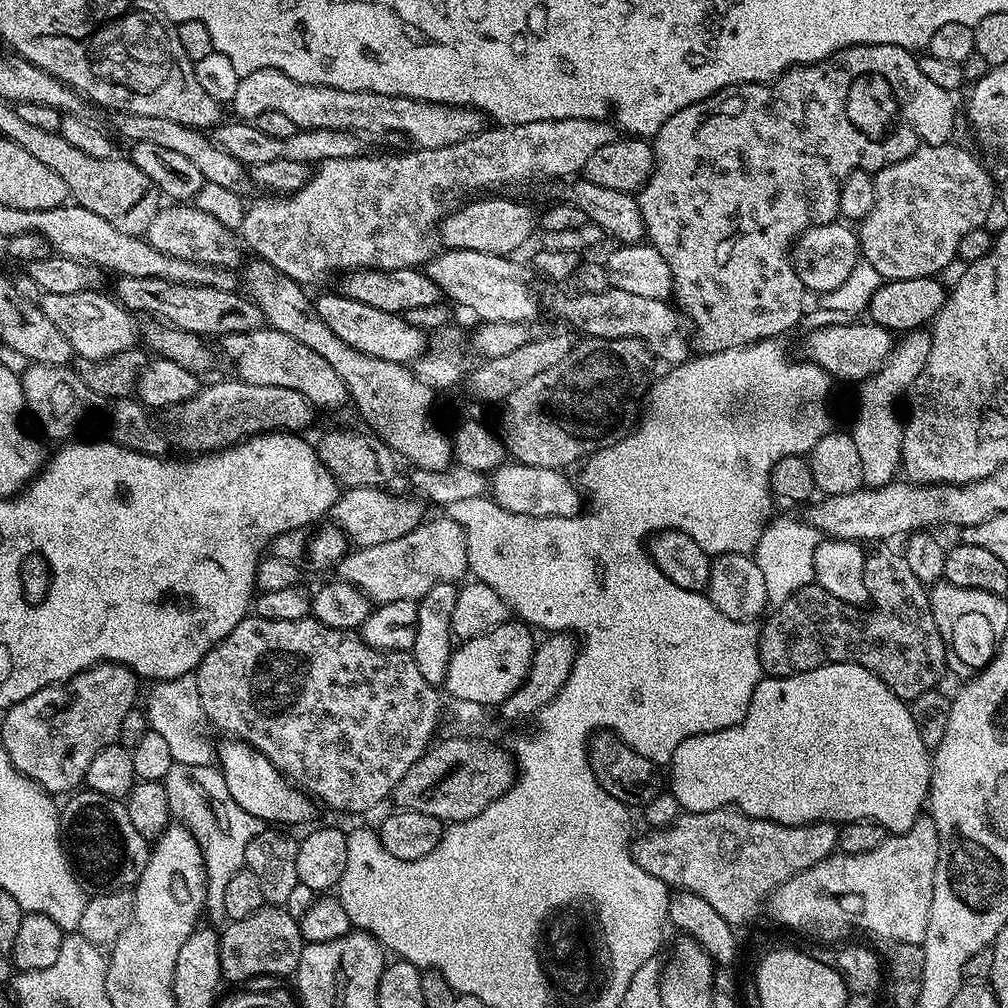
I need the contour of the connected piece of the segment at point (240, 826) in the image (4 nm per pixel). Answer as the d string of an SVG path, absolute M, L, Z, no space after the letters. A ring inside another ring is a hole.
M173 763L162 783L171 815L192 831L192 837L202 850L208 875L208 896L204 900L207 915L223 917L226 885L244 868L246 846L250 846L250 838L261 832L261 821L256 820L254 814L246 814L246 810L230 798L230 790L226 790L219 767Z

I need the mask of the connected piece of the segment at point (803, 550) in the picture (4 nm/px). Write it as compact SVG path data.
M780 516L765 527L760 541L754 549L754 559L762 578L766 581L766 594L769 605L786 602L792 592L802 590L815 581L815 548L822 541L822 533L806 519L795 520L792 516Z

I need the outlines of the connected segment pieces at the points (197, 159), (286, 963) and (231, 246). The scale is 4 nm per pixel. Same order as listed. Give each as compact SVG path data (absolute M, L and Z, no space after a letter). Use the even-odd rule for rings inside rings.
M116 112L113 117L113 126L128 139L128 142L154 142L157 146L166 146L178 154L183 154L185 158L190 158L190 162L194 162L198 174L202 174L202 178L209 185L213 184L224 192L244 192L247 188L253 187L249 169L242 162L238 162L238 158L226 154L226 150L219 148L212 141L211 135L197 128L170 122L170 118L154 118L151 114Z
M265 906L258 909L241 920L225 923L224 932L219 933L220 938L220 975L225 981L239 980L245 982L255 976L283 976L291 977L296 971L298 962L302 958L302 950L306 941L300 933L300 921L292 918L283 907Z
M172 202L169 208L156 210L151 227L146 232L147 239L155 248L161 248L174 258L186 258L199 264L215 264L217 266L235 265L240 252L236 249L238 236L232 232L216 216L211 216L204 208L195 208L192 202Z

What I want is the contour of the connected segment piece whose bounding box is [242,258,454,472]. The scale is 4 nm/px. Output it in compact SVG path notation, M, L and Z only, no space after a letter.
M252 258L244 268L244 276L242 272L242 284L243 287L244 284L248 287L246 295L264 315L267 327L276 328L282 334L290 334L290 338L302 342L302 346L310 346L318 354L322 354L322 358L326 358L330 366L334 366L334 370L348 383L351 403L356 403L361 414L368 419L367 427L392 452L401 459L406 458L412 462L413 467L426 469L428 472L449 467L454 458L449 437L445 435L438 438L438 434L434 434L430 426L426 426L424 396L434 394L432 385L416 375L408 364L386 362L382 358L374 358L365 352L354 350L354 346L346 346L346 342L342 342L342 338L338 338L334 330L330 330L330 326L326 326L326 322L316 316L313 301L310 296L308 300L304 293L307 291L302 285L270 266L270 262Z

